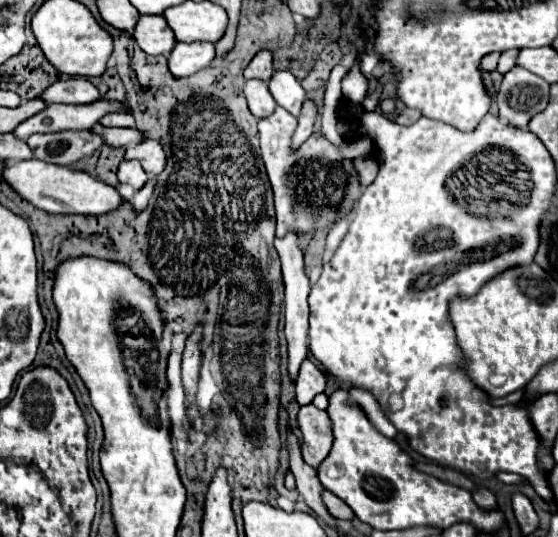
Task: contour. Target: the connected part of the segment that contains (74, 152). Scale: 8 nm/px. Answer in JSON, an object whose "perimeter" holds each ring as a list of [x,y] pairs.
{"perimeter":[[[60,131],[46,135],[32,135],[28,139],[34,157],[46,163],[72,165],[102,147],[104,139],[94,131]]]}

